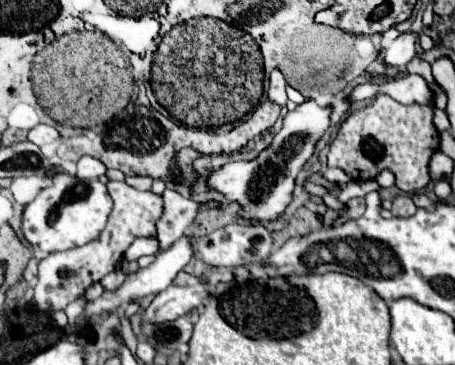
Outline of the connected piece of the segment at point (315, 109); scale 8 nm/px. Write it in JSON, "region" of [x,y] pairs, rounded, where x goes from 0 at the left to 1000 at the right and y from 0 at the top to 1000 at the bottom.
{"region":[[[684,266],[670,271],[653,288],[653,299],[631,304],[618,332],[618,353],[600,364],[596,392],[578,414],[569,414],[565,430],[543,441],[503,441],[481,463],[459,468],[451,507],[468,523],[490,529],[503,556],[516,556],[525,567],[521,600],[534,600],[552,616],[587,616],[618,600],[644,545],[648,490],[657,468],[666,468],[675,441],[688,430],[701,381],[719,364],[727,342],[727,310],[732,293],[723,282],[705,288]]]}

